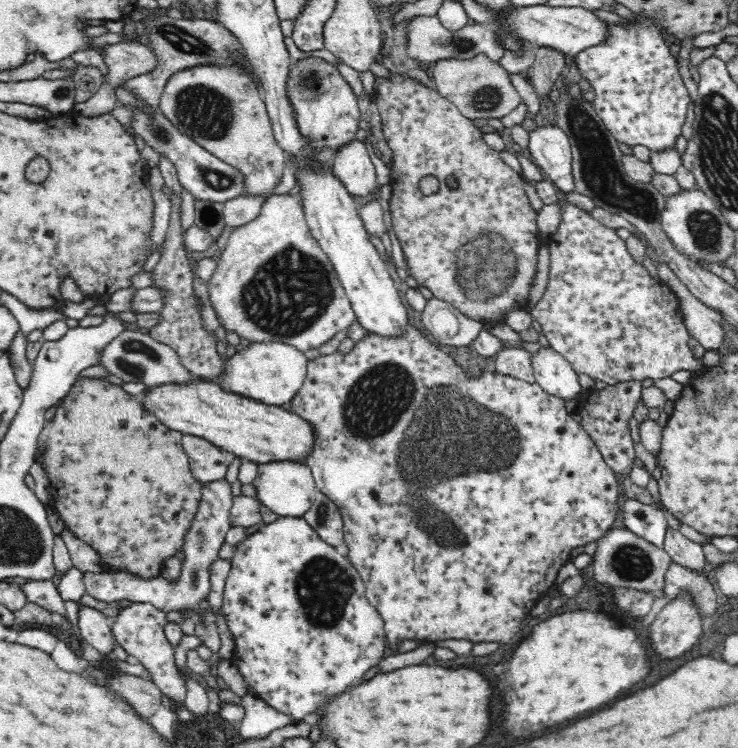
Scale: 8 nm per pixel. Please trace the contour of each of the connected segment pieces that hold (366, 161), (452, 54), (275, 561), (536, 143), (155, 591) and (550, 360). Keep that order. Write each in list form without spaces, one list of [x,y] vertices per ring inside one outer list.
[[[358,140],[338,148],[332,173],[352,195],[366,196],[380,188],[368,148]]]
[[[434,16],[413,17],[407,24],[406,54],[418,64],[429,69],[438,60],[468,60],[474,56],[487,56],[490,60],[500,60],[504,56],[505,48],[499,42],[499,31],[488,24],[476,23],[463,26],[460,30],[450,31]]]
[[[278,517],[274,522],[266,523],[265,525],[261,526],[256,532],[248,535],[242,542],[239,542],[237,545],[237,549],[233,557],[231,558],[231,569],[228,573],[228,579],[226,580],[225,588],[224,588],[224,602],[222,602],[222,613],[225,616],[228,630],[230,630],[230,634],[234,637],[234,641],[236,643],[236,648],[234,650],[234,656],[232,658],[233,662],[235,663],[238,670],[242,673],[244,680],[248,683],[249,692],[256,695],[260,699],[262,699],[266,704],[272,706],[272,708],[278,710],[278,712],[282,712],[287,716],[292,717],[296,722],[302,721],[308,714],[316,713],[317,709],[320,708],[322,704],[325,704],[329,699],[332,699],[332,696],[336,696],[342,694],[346,688],[349,688],[356,682],[356,680],[361,680],[362,676],[370,670],[370,668],[374,668],[377,664],[384,658],[384,650],[386,650],[386,633],[384,630],[384,623],[381,619],[381,615],[376,611],[374,606],[370,605],[370,602],[366,598],[366,588],[364,585],[364,581],[360,577],[360,573],[356,570],[356,567],[350,562],[348,557],[339,554],[335,547],[324,542],[321,539],[321,536],[316,532],[315,528],[312,528],[311,524],[307,523],[307,520],[304,520],[302,517]]]
[[[556,126],[530,129],[527,152],[529,159],[564,193],[575,191],[572,177],[572,153],[568,135]]]
[[[226,479],[204,483],[200,498],[198,512],[192,520],[192,526],[186,532],[184,538],[184,560],[182,560],[182,572],[177,582],[166,581],[160,574],[152,579],[138,579],[124,570],[108,570],[103,573],[84,572],[86,595],[106,603],[119,600],[130,600],[132,603],[149,603],[156,606],[166,614],[174,611],[195,612],[198,603],[207,599],[210,594],[210,565],[218,560],[218,550],[225,542],[225,536],[231,527],[230,508],[234,502],[234,494],[230,489],[230,483]]]
[[[540,346],[532,353],[532,369],[535,382],[552,396],[574,400],[585,394],[572,365],[552,347]]]

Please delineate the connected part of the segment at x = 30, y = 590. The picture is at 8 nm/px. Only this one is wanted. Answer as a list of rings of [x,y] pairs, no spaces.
[[[52,580],[29,581],[21,586],[29,602],[50,611],[56,619],[66,619],[65,600],[60,597],[58,588]]]

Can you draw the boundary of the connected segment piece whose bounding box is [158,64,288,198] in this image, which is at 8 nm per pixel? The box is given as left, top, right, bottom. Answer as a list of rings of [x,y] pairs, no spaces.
[[[196,64],[168,78],[158,108],[181,134],[192,137],[199,146],[233,168],[238,168],[246,176],[244,195],[264,195],[268,198],[273,194],[272,189],[281,181],[283,172],[286,172],[288,157],[275,140],[265,101],[256,89],[249,75],[234,64]]]

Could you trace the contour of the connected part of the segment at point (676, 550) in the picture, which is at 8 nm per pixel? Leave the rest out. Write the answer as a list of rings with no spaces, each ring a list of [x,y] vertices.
[[[668,526],[663,549],[670,555],[674,563],[694,571],[700,571],[700,573],[705,571],[707,562],[702,552],[702,545],[684,537],[678,529]]]

